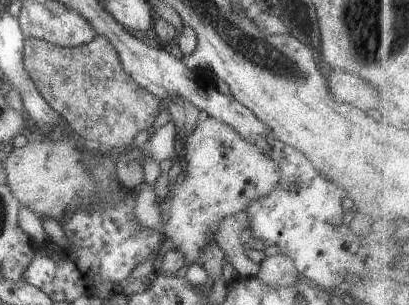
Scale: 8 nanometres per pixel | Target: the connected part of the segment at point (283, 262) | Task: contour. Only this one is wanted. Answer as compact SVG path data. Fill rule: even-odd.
M285 254L267 256L259 264L255 277L269 287L287 287L300 279L294 261Z

